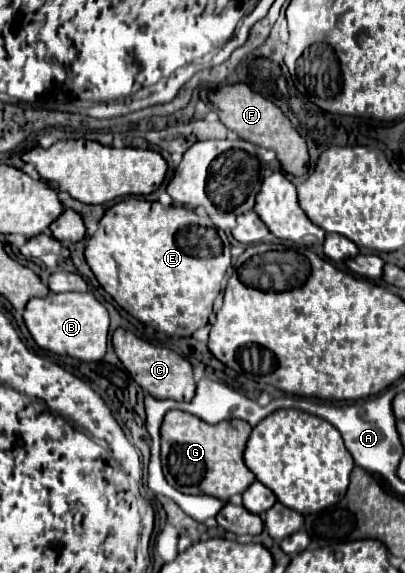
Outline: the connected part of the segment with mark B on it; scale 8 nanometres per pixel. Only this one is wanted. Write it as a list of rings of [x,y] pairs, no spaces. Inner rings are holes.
[[[50,292],[46,298],[32,298],[24,310],[24,322],[34,342],[60,356],[72,356],[84,362],[102,360],[108,342],[108,310],[94,298],[92,292]]]

